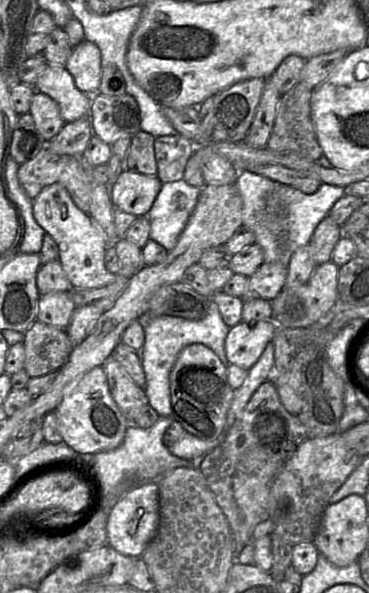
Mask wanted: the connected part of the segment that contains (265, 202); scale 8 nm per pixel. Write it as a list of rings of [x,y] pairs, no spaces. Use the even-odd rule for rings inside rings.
[[[242,170],[239,172],[238,178],[235,182],[236,188],[243,201],[242,219],[243,226],[250,228],[256,237],[256,244],[258,244],[264,251],[265,262],[276,262],[284,266],[288,266],[292,254],[300,247],[308,245],[315,228],[326,217],[333,204],[344,195],[344,187],[335,186],[331,184],[321,183],[319,188],[311,194],[306,194],[294,187],[275,182],[263,175]],[[267,218],[270,222],[277,222],[279,230],[284,231],[284,240],[280,239],[278,235],[273,233],[267,226]]]

